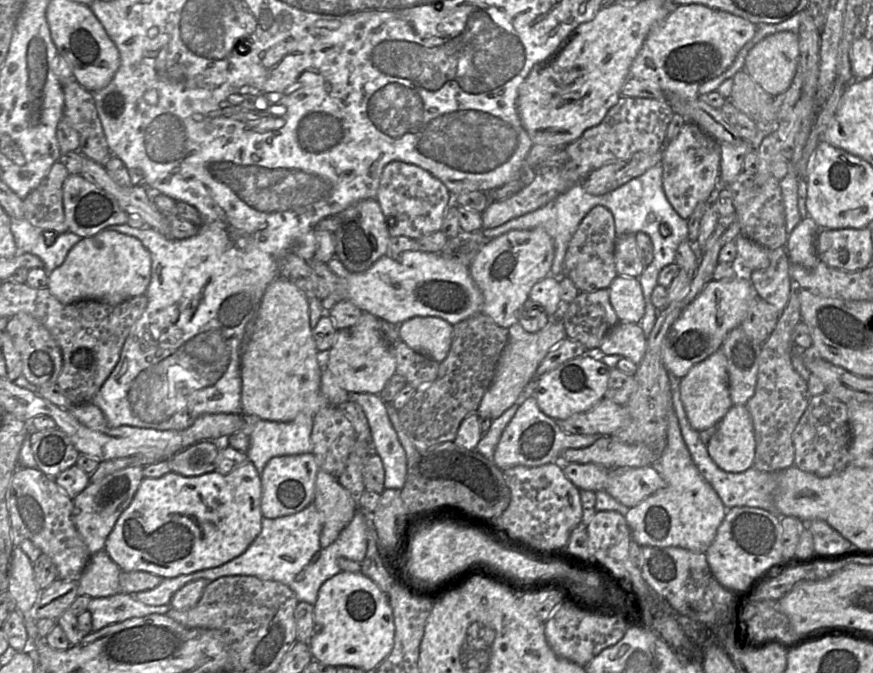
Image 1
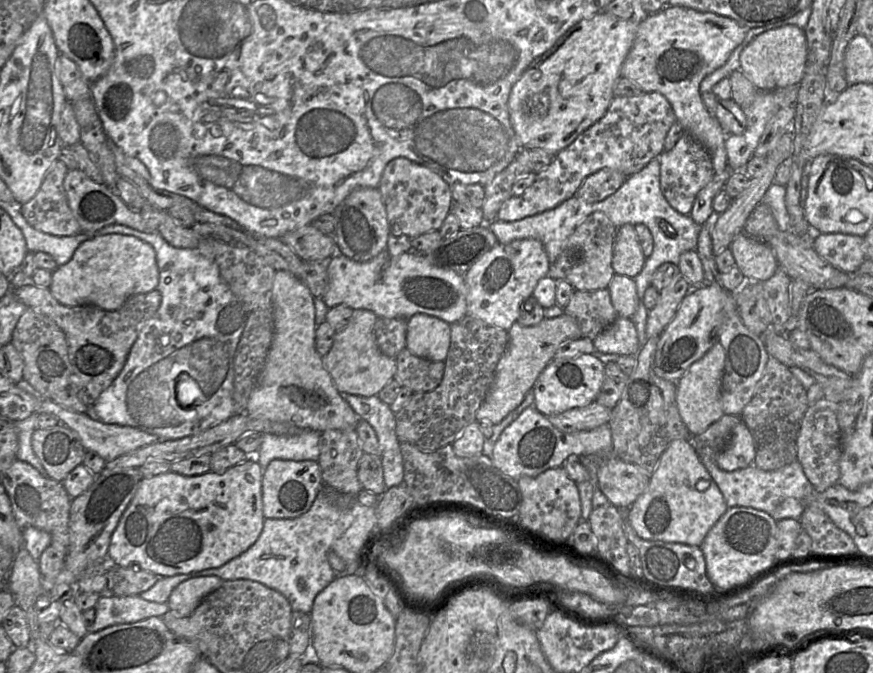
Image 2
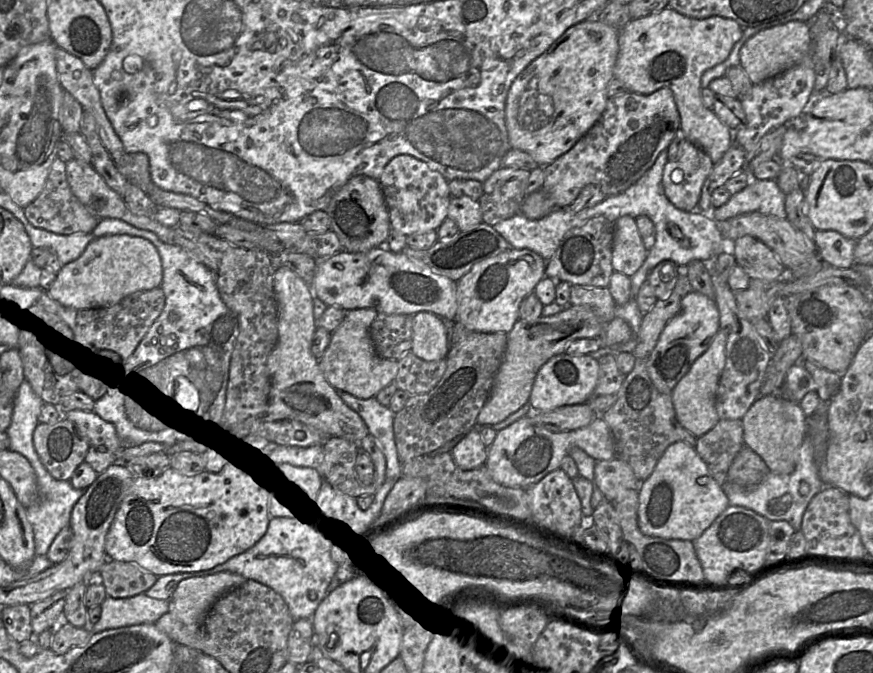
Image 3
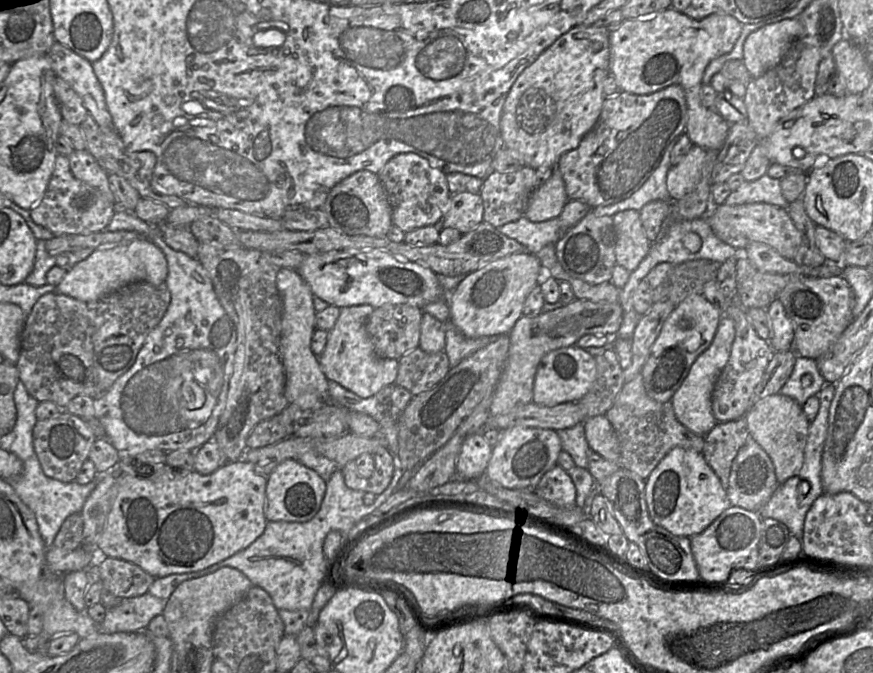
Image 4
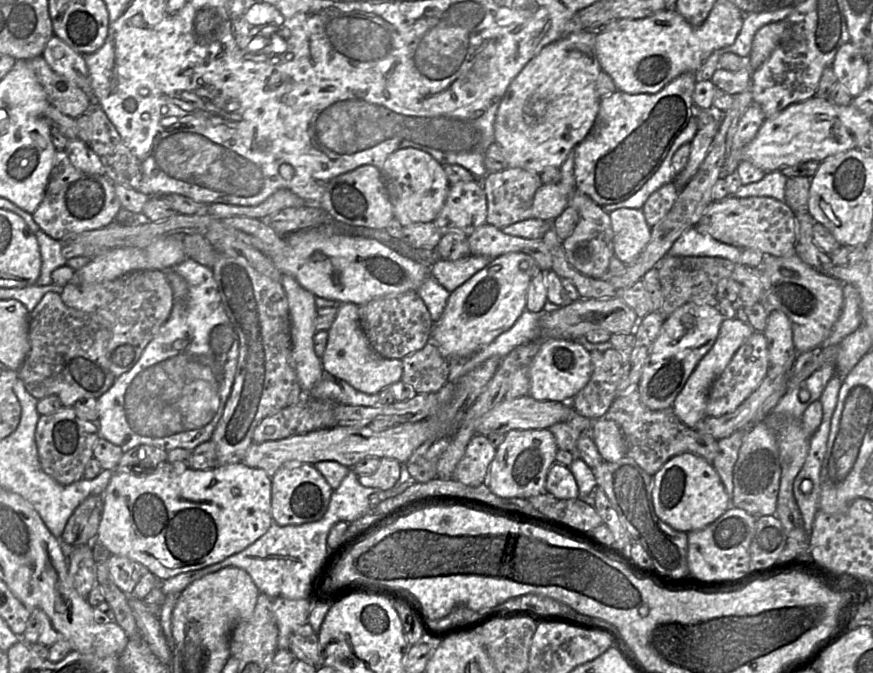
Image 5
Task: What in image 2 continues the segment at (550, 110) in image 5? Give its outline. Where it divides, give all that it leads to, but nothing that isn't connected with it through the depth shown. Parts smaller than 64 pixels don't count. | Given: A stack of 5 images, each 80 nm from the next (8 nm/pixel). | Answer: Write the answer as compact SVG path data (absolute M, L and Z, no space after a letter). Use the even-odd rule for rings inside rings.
M607 12L594 14L570 27L545 54L536 59L525 70L520 79L513 85L508 99L510 121L522 148L541 148L556 155L559 151L569 146L583 131L604 116L611 101L615 97L613 93L614 84L621 77L621 67L634 43L640 20L641 18L620 19Z

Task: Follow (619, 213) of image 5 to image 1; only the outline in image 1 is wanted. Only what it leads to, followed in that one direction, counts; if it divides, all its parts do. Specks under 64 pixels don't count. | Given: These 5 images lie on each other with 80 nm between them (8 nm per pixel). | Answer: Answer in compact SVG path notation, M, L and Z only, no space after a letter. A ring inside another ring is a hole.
M627 233L617 237L615 243L615 266L617 274L620 276L638 279L643 273L646 267L641 258L635 234Z

